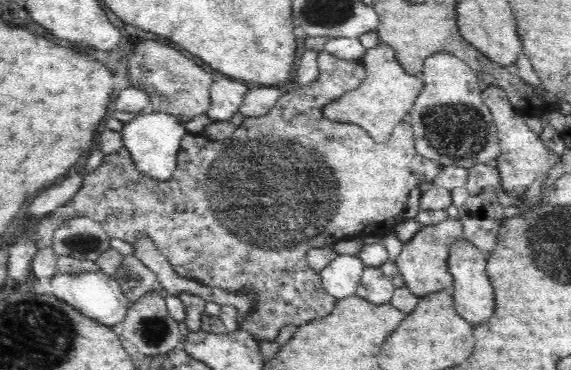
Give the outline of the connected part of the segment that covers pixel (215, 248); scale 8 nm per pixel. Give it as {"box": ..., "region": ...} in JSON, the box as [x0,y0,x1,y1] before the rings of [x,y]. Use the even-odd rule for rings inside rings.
{"box":[33,51,442,342],"region":[[[319,51],[318,62],[318,75],[314,81],[310,81],[310,84],[286,92],[282,97],[279,97],[276,105],[272,107],[272,110],[263,115],[263,117],[245,117],[243,124],[238,126],[235,133],[232,133],[231,137],[227,140],[218,141],[211,140],[210,138],[200,137],[197,134],[187,134],[181,142],[180,149],[176,155],[177,163],[175,173],[169,181],[160,181],[158,178],[149,177],[146,174],[142,174],[140,170],[135,166],[132,154],[124,149],[120,149],[115,154],[111,153],[103,157],[100,167],[97,167],[94,173],[90,173],[86,176],[86,181],[81,185],[81,188],[68,200],[64,205],[55,209],[50,215],[43,217],[34,227],[35,234],[33,235],[34,242],[39,249],[44,249],[51,246],[54,232],[62,223],[75,217],[89,217],[94,221],[102,224],[104,231],[110,238],[124,239],[128,244],[132,245],[134,235],[138,233],[145,233],[149,235],[158,250],[162,252],[168,258],[168,261],[172,264],[172,267],[182,276],[188,280],[196,280],[202,285],[208,285],[208,287],[219,287],[223,290],[241,290],[242,288],[250,288],[252,296],[254,296],[254,308],[248,315],[244,315],[242,319],[238,319],[237,331],[244,331],[250,333],[259,342],[261,341],[274,341],[277,339],[280,329],[284,326],[294,325],[296,328],[308,321],[312,321],[316,317],[326,317],[329,313],[332,313],[336,298],[330,295],[322,287],[319,273],[312,269],[311,263],[307,260],[307,253],[313,248],[320,247],[333,247],[338,241],[342,240],[361,240],[364,236],[378,236],[382,238],[387,236],[395,227],[402,221],[402,215],[406,207],[406,201],[410,197],[410,191],[414,187],[418,187],[420,183],[430,183],[434,177],[442,171],[442,166],[423,155],[418,153],[415,146],[414,130],[408,121],[400,123],[392,133],[389,141],[385,143],[379,143],[372,140],[372,137],[355,124],[346,124],[343,122],[332,121],[330,118],[324,116],[324,109],[332,101],[342,97],[346,92],[356,89],[356,86],[362,83],[362,80],[366,77],[367,70],[359,60],[344,60],[339,57],[334,57],[331,53]],[[320,195],[320,203],[310,203],[306,201],[308,197],[318,197]]]}

